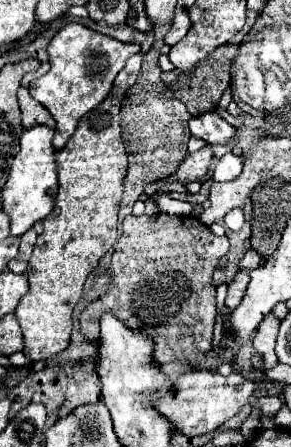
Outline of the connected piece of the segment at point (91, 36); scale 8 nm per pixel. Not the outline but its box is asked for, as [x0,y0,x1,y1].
[30,23,140,149]

